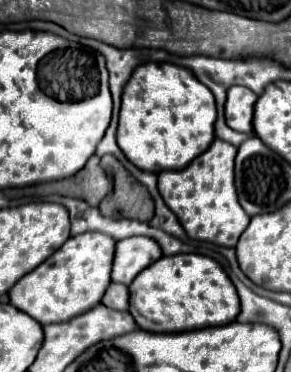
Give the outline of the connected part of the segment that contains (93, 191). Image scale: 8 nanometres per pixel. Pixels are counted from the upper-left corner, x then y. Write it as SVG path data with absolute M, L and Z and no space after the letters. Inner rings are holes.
M94 154L86 162L84 170L80 170L80 174L60 180L60 182L36 184L34 198L42 198L48 194L62 194L62 196L84 198L90 206L98 206L100 200L108 194L108 190L110 190L110 180L100 166L100 158Z

